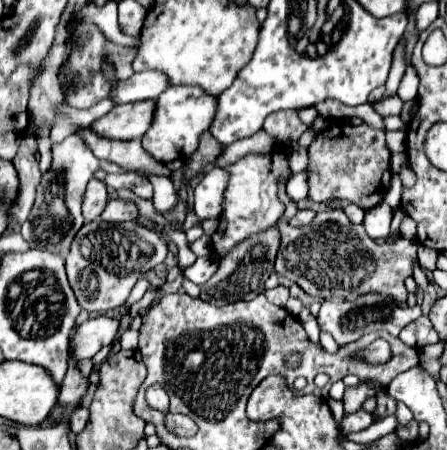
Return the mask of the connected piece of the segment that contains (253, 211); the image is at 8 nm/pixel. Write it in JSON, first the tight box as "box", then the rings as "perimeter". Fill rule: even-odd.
{"box":[211,148,291,256],"perimeter":[[[277,148],[267,152],[267,154],[247,154],[235,164],[225,166],[229,174],[227,190],[223,192],[223,212],[219,216],[219,228],[211,238],[211,246],[217,256],[225,256],[237,242],[245,240],[253,232],[267,230],[273,226],[285,212],[285,204],[279,200],[277,190],[279,190],[279,180],[291,178],[287,154],[283,148]]]}

